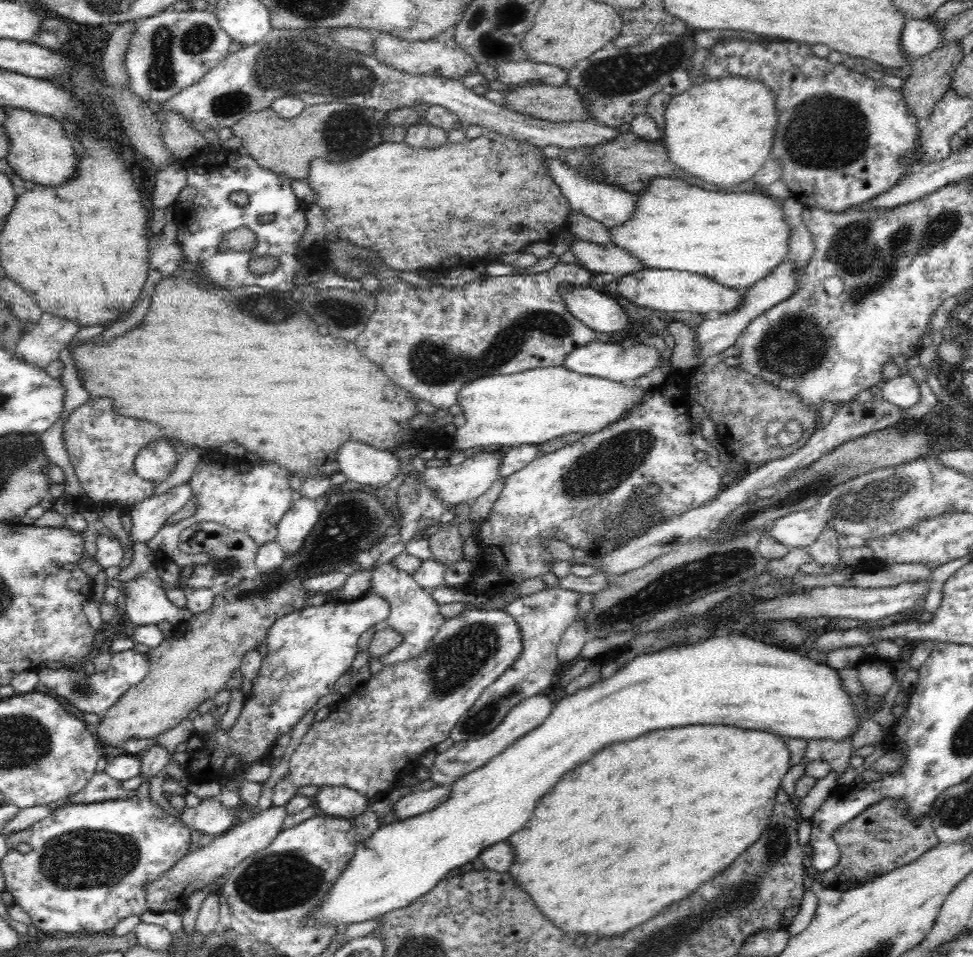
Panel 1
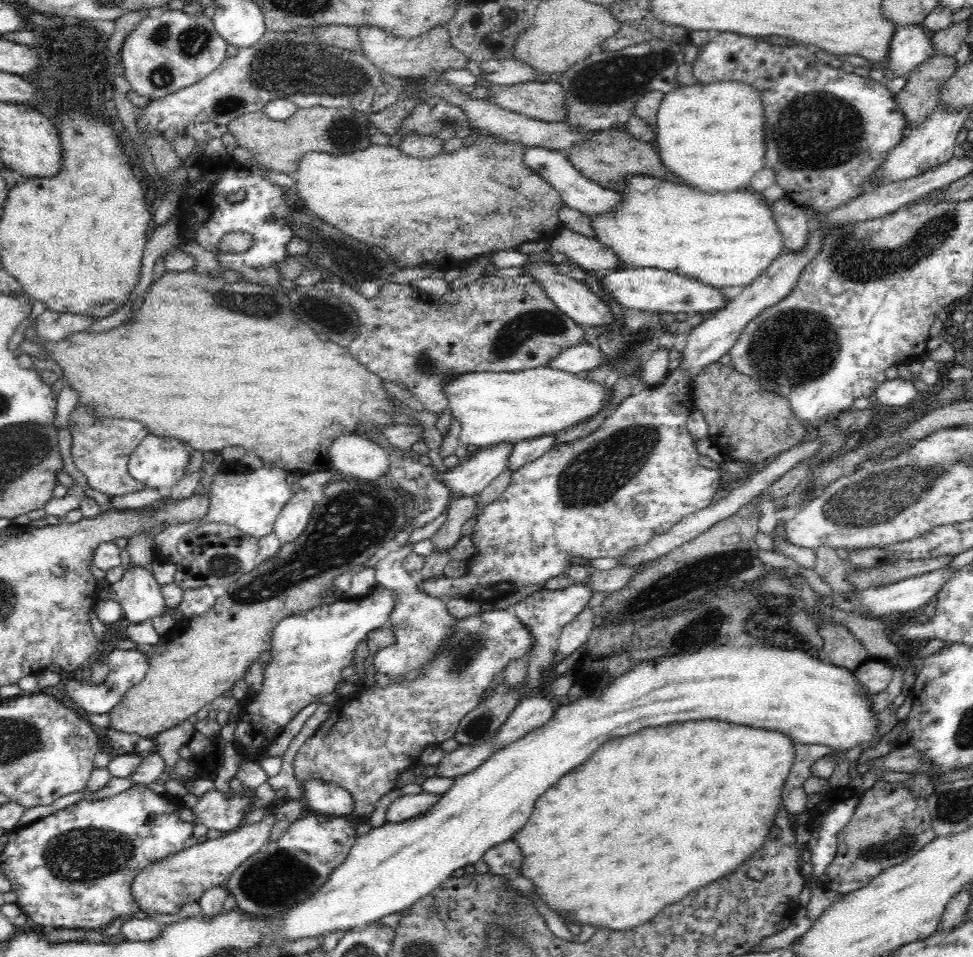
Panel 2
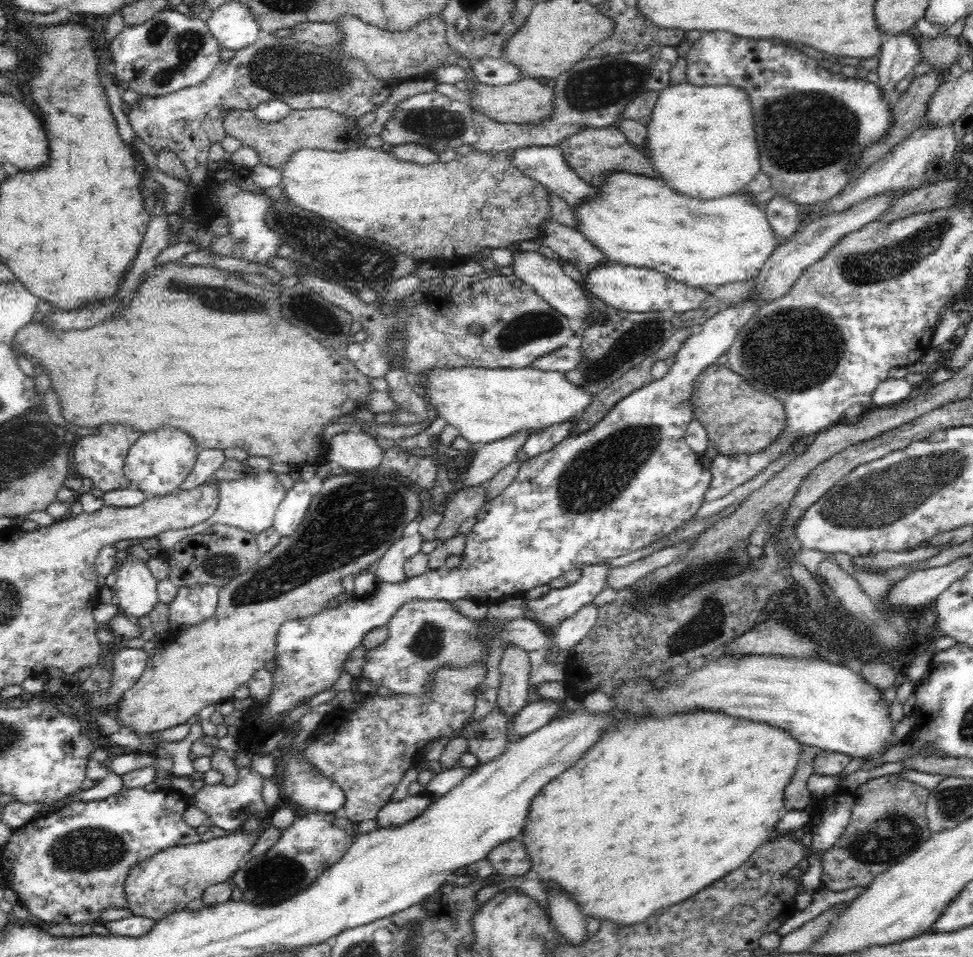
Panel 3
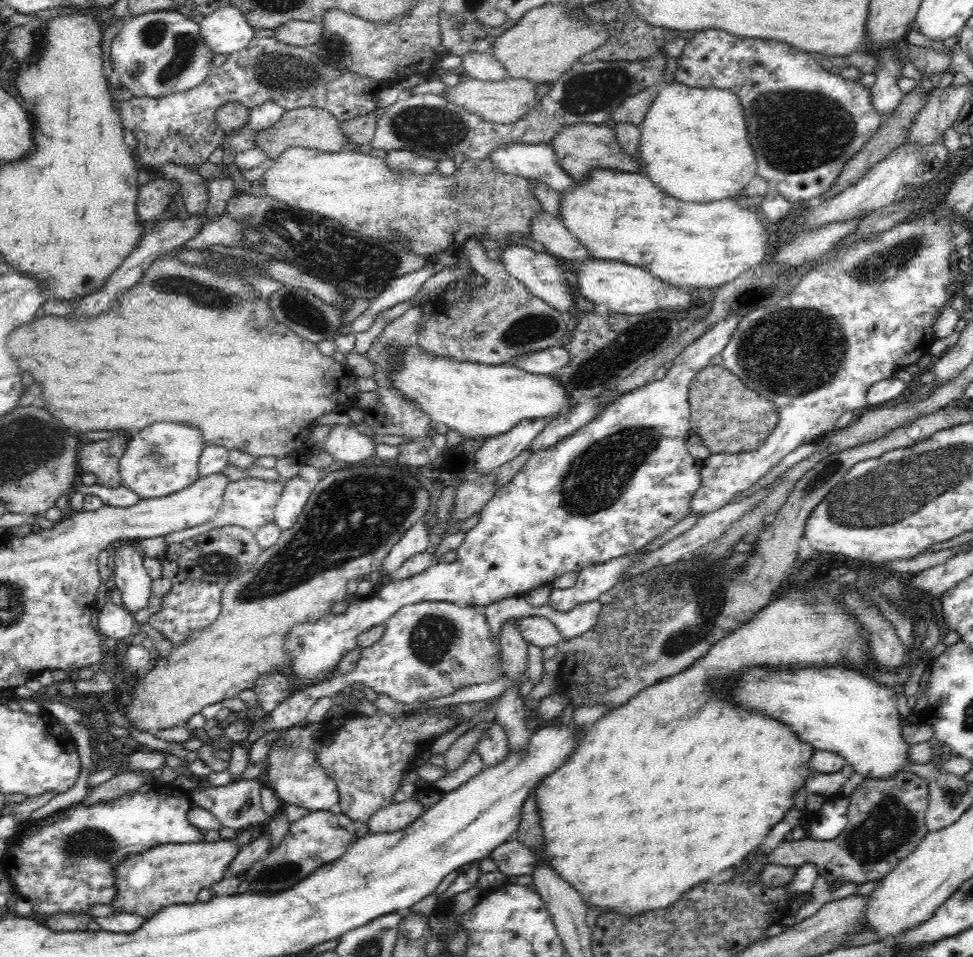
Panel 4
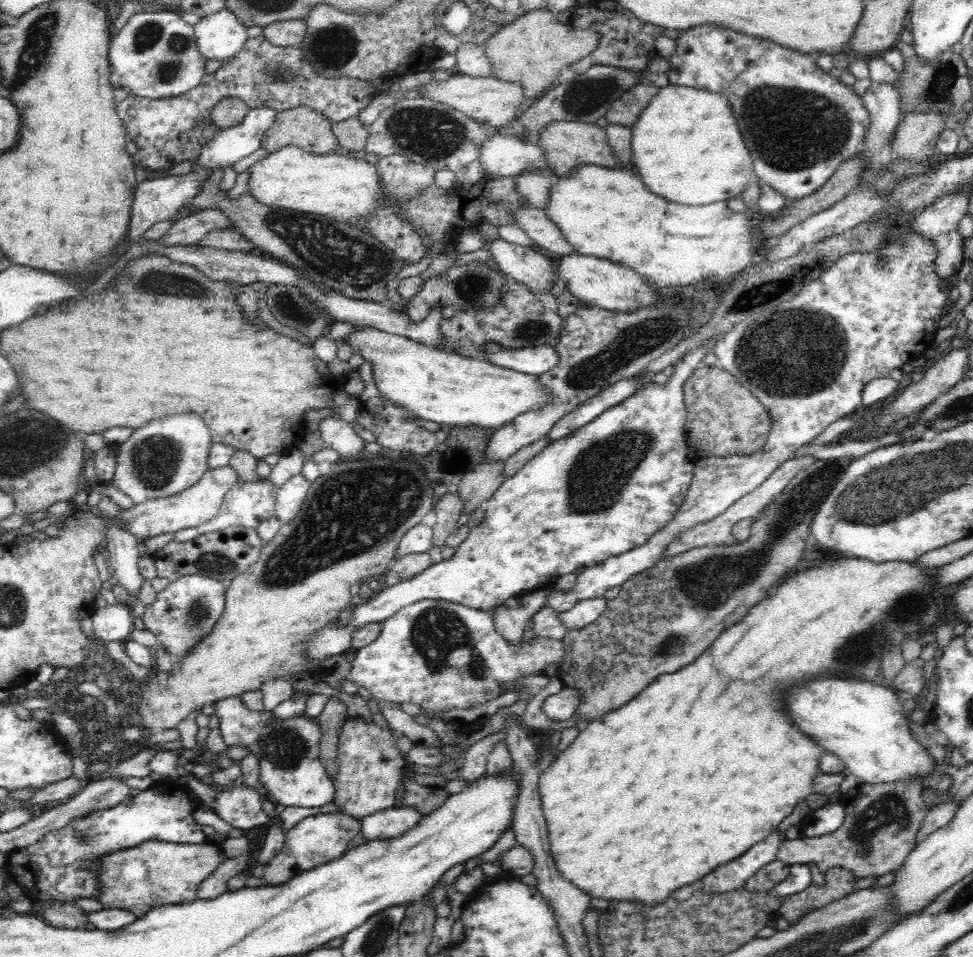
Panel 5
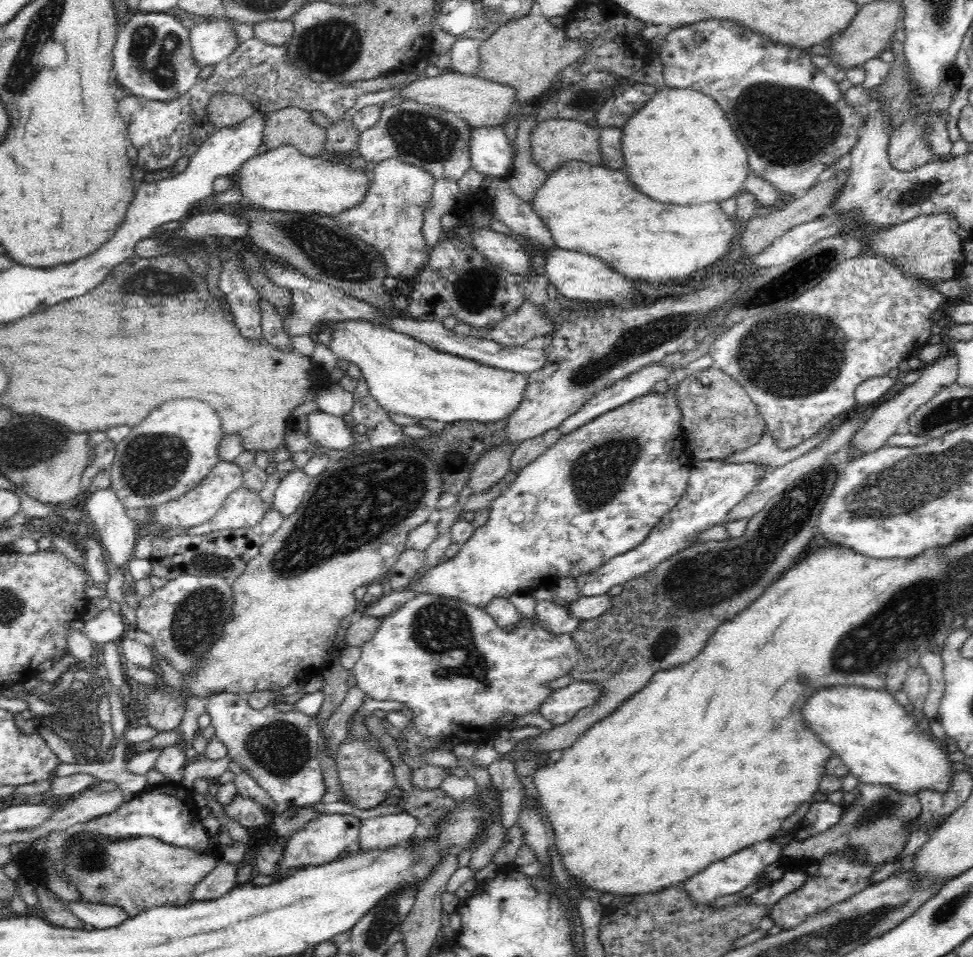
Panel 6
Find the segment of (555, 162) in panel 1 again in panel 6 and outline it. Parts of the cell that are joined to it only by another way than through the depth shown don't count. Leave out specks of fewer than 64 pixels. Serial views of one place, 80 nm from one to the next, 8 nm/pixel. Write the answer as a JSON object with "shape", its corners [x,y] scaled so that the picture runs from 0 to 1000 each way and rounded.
{"shape":[[[518,131],[485,132],[481,156],[483,176],[499,185],[522,186],[529,157],[522,150]]]}

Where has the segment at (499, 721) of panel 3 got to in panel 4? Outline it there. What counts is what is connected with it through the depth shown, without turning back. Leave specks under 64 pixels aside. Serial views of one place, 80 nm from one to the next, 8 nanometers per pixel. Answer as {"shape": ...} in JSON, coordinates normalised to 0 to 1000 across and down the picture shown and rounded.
{"shape":[[[507,755],[497,766],[497,769],[490,775],[487,786],[495,791],[499,801],[507,801],[518,796],[524,784],[522,770],[512,755]]]}

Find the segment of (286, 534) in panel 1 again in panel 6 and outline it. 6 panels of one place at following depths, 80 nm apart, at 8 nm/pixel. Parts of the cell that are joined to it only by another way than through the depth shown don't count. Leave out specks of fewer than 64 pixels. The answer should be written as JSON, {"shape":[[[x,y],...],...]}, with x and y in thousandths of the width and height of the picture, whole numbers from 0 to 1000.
{"shape":[[[307,490],[298,492],[287,501],[279,530],[286,532],[292,540],[298,539],[308,529],[319,503],[320,497],[316,493]]]}

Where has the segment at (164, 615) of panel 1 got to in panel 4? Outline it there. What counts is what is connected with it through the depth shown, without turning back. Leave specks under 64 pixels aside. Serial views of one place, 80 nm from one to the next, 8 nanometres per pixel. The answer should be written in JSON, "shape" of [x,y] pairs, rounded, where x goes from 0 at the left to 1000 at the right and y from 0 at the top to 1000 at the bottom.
{"shape":[[[134,562],[121,564],[112,575],[117,586],[117,609],[123,615],[126,634],[138,642],[149,635],[155,620],[155,605],[146,590],[145,576]]]}

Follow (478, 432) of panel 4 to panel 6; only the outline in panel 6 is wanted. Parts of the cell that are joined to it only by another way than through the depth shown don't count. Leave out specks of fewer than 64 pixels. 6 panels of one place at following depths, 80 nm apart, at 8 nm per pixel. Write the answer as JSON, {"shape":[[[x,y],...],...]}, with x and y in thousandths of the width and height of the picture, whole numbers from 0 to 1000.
{"shape":[[[343,334],[335,346],[339,346],[341,355],[337,362],[345,376],[357,376],[366,381],[372,396],[378,402],[379,414],[395,425],[397,431],[415,433],[429,439],[450,439],[450,441],[467,441],[469,439],[488,439],[489,441],[506,441],[522,436],[532,424],[541,405],[542,394],[538,390],[510,387],[497,382],[487,376],[457,370],[440,363],[435,357],[404,344],[379,334]]]}

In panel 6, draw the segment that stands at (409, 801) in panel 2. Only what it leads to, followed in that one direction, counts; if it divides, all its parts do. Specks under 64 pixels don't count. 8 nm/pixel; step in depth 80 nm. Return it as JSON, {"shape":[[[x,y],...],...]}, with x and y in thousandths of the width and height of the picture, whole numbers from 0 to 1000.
{"shape":[[[417,848],[373,857],[367,877],[368,890],[396,889],[407,883],[415,883],[431,864],[431,859]]]}

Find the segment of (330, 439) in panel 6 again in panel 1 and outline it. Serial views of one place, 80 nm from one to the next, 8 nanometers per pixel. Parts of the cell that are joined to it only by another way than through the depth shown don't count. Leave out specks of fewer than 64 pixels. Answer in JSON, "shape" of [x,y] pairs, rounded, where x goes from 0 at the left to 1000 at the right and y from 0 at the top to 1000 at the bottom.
{"shape":[[[354,462],[345,470],[345,485],[349,494],[355,499],[368,504],[368,506],[378,506],[384,510],[393,510],[405,506],[405,499],[411,494],[412,486],[400,471],[391,470],[384,466],[376,466],[374,462]]]}

